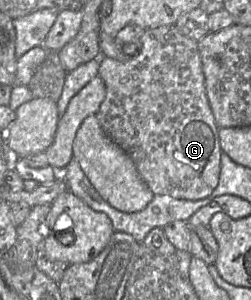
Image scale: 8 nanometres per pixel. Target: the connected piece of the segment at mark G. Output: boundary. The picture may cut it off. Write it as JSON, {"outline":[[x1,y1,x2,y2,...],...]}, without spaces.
{"outline":[[162,25,145,29,139,40,139,45,135,42,130,42,129,45,139,47,136,47,129,60,118,61,110,57,103,57,99,66,98,75,102,78,106,87,105,98,96,113,102,129,132,158,141,178,155,195,169,195,175,199,186,200,207,198,212,194,219,183,222,149,218,133,219,127,215,122,206,94,205,76,198,50,198,41,182,34,175,25]]}

